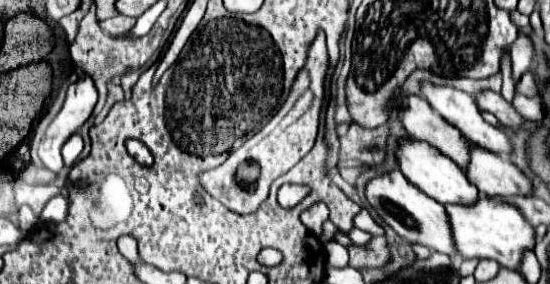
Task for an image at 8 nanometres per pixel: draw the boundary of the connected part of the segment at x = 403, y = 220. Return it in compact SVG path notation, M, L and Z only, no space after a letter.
M399 169L391 171L389 175L371 179L367 183L367 201L371 207L381 215L381 219L395 229L395 233L405 239L407 243L419 243L429 247L431 251L445 253L449 257L457 257L457 245L449 227L449 217L447 211L441 203L433 201L431 197L425 197L413 183L409 183Z

